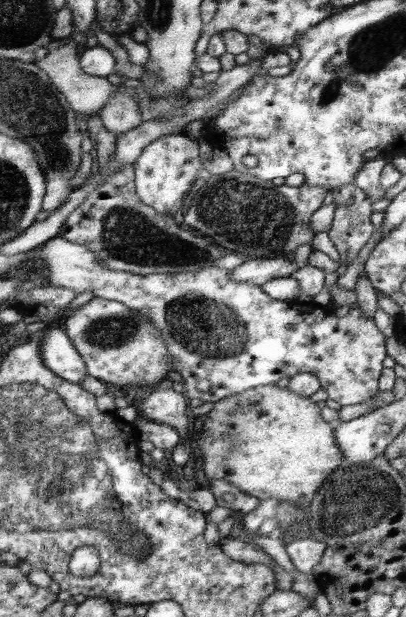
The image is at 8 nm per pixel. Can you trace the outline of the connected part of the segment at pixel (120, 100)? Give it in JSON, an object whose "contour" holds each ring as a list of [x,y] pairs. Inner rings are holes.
{"contour":[[[116,92],[110,98],[110,102],[104,106],[99,116],[102,124],[116,133],[116,136],[130,132],[132,128],[144,122],[138,104],[128,94],[122,92]]]}

